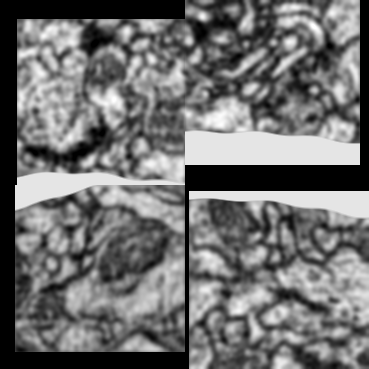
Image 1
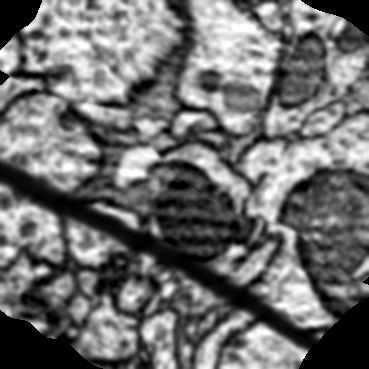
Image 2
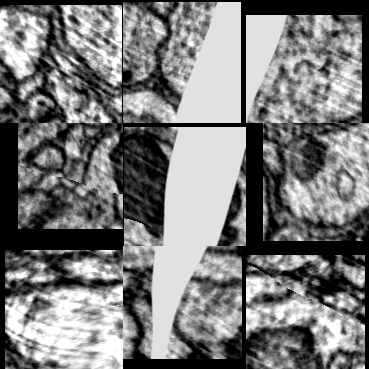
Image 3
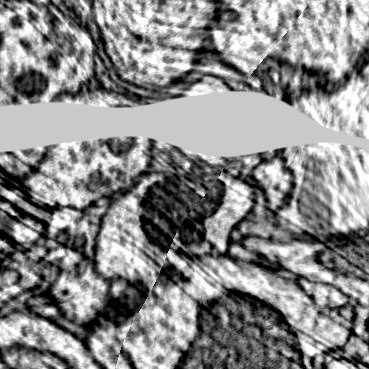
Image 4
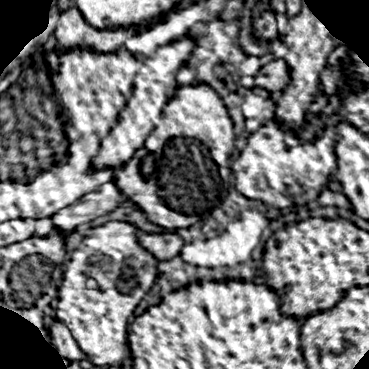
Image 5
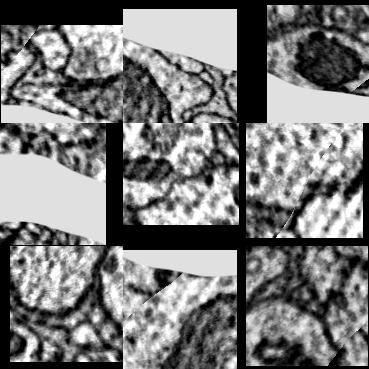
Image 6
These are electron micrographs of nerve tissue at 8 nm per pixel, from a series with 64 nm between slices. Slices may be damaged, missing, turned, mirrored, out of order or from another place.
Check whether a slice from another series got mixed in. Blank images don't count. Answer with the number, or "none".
1

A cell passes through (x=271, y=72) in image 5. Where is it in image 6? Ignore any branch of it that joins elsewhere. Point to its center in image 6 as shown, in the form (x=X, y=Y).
(x=8, y=145)

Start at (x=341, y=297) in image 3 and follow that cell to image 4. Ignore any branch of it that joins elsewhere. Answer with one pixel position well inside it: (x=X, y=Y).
(x=326, y=295)

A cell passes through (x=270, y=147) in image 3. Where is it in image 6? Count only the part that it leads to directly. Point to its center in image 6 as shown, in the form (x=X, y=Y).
(x=51, y=46)

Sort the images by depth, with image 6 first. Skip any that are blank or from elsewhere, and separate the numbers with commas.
6, 4, 2, 5, 3

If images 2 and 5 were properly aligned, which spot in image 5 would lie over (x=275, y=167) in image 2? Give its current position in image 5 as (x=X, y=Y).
(x=77, y=196)

